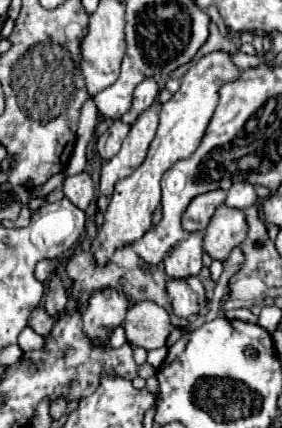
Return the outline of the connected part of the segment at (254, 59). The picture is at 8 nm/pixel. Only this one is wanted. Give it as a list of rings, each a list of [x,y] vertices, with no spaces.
[[[236,51],[232,55],[232,63],[238,67],[238,69],[252,69],[252,67],[258,67],[262,63],[262,59],[258,55],[246,55],[242,51]]]

